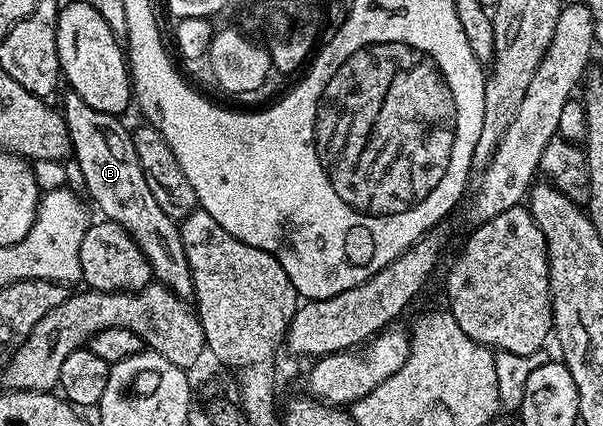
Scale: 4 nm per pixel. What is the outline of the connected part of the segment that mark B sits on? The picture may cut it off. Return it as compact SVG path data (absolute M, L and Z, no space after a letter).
M68 92L66 96L61 112L69 131L74 164L78 165L83 176L86 196L95 200L96 207L103 212L100 214L106 220L125 227L145 255L158 284L167 286L181 298L194 298L193 275L189 271L189 259L185 259L185 247L181 247L179 225L161 211L149 191L134 151L132 130L126 129L116 114L89 107L89 103L76 93Z

